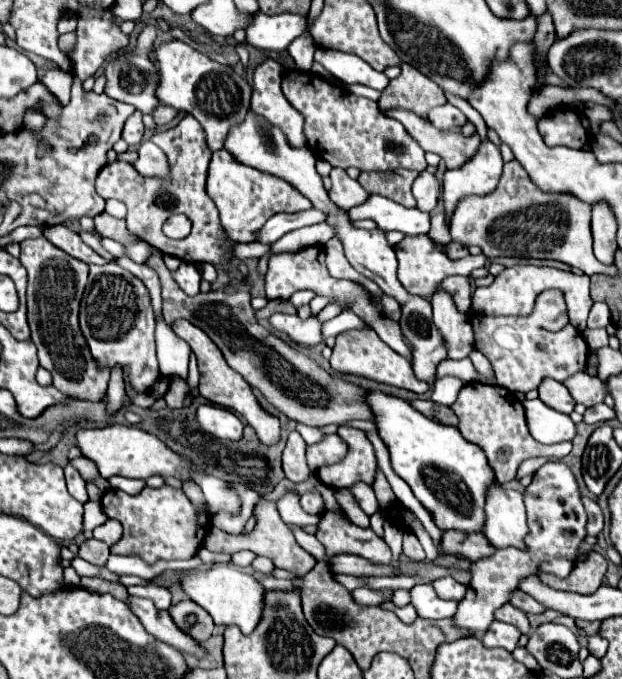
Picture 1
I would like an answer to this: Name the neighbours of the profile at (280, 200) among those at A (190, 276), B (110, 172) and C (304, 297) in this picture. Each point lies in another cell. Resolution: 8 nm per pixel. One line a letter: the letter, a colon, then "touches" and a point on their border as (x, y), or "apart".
A: apart
B: touches (214, 203)
C: apart

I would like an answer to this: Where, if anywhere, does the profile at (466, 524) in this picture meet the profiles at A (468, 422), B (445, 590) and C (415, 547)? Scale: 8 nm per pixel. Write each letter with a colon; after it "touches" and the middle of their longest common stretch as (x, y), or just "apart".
A: touches (480, 450)
B: apart
C: apart

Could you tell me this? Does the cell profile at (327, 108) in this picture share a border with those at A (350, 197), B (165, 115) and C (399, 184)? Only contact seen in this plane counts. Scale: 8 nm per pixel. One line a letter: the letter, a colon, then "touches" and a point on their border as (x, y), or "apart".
A: touches (339, 167)
B: apart
C: touches (391, 170)

